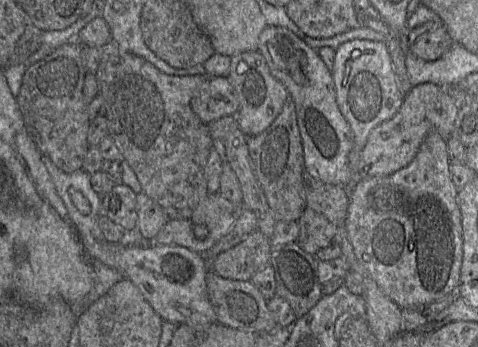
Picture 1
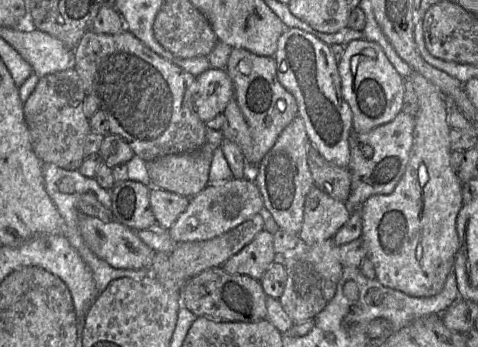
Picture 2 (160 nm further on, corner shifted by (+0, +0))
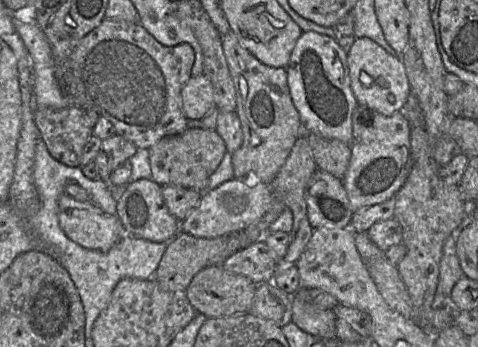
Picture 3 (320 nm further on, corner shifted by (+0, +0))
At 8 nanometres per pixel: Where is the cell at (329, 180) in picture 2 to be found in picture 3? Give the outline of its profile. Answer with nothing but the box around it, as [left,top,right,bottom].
[306,133,350,180]

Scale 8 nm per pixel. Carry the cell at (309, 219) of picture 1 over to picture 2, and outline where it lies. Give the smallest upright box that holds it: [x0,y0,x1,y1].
[299,185,351,247]

